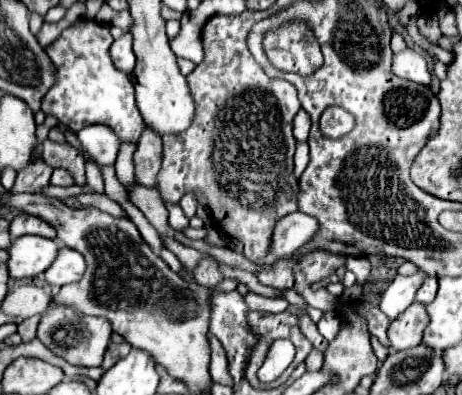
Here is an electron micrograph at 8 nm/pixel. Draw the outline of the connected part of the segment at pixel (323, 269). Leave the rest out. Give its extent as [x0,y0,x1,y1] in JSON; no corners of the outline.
[294,253,344,299]

